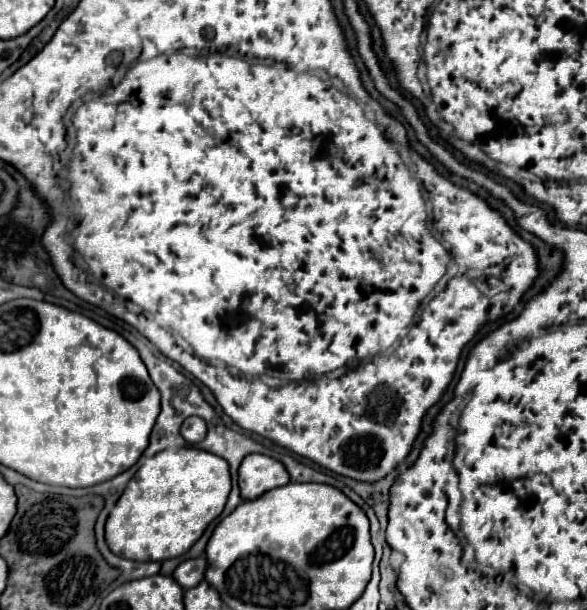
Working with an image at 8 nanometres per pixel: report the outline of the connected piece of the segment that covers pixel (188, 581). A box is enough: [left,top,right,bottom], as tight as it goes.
[173,557,207,591]

